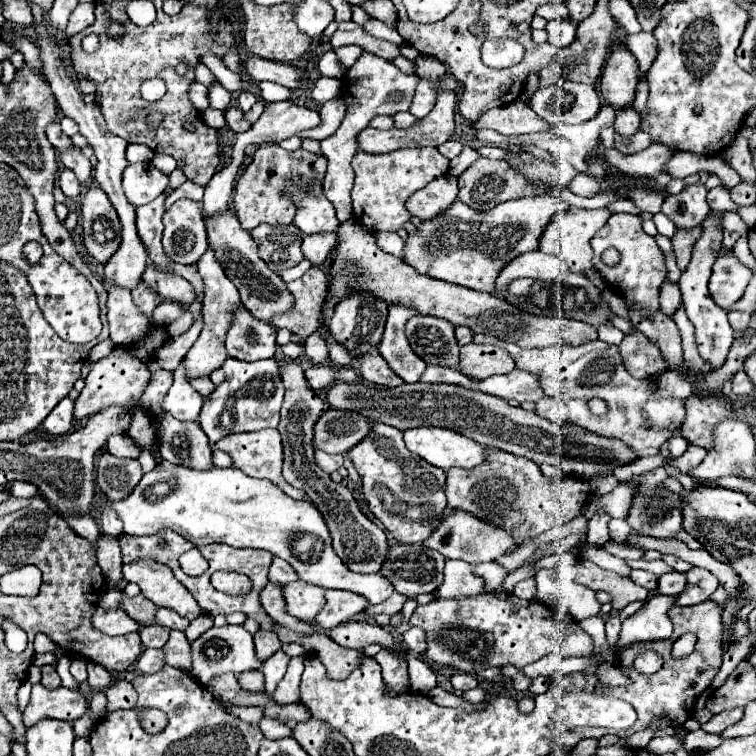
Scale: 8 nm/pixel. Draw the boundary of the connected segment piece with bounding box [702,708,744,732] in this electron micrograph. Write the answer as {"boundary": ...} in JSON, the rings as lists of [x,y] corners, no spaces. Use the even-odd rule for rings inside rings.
{"boundary":[[[734,708],[734,710],[728,710],[728,712],[714,714],[706,724],[702,724],[702,730],[706,730],[706,732],[724,732],[728,726],[740,722],[742,716],[744,716],[742,708]]]}

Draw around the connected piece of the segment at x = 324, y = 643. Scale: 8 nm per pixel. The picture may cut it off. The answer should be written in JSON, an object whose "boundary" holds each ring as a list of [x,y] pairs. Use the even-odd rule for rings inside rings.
{"boundary":[[[278,626],[278,638],[280,638],[280,642],[300,642],[310,656],[318,656],[324,662],[326,672],[332,680],[348,678],[348,674],[352,674],[352,670],[356,670],[356,666],[360,666],[362,656],[364,656],[364,652],[360,652],[360,650],[338,646],[324,632],[312,634],[312,636],[302,636],[302,634],[296,634],[292,630]]]}

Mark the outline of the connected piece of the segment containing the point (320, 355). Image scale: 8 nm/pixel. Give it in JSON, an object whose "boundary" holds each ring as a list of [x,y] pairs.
{"boundary":[[[322,324],[314,334],[306,338],[304,350],[306,350],[306,358],[312,364],[324,364],[328,360],[328,340],[322,336]]]}

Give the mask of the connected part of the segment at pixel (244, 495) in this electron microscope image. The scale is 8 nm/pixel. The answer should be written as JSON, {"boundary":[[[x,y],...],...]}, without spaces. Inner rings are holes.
{"boundary":[[[164,460],[142,476],[132,494],[116,502],[106,500],[106,504],[114,508],[124,522],[124,532],[132,536],[148,536],[162,528],[170,528],[198,546],[222,542],[234,548],[262,548],[290,562],[304,582],[322,588],[350,590],[366,596],[370,604],[386,602],[395,591],[380,572],[354,574],[344,566],[336,550],[332,550],[332,536],[324,516],[316,512],[316,506],[312,506],[310,500],[292,500],[272,482],[250,478],[238,468],[198,472]],[[160,482],[170,486],[170,492],[164,496],[154,492],[154,486]]]}

